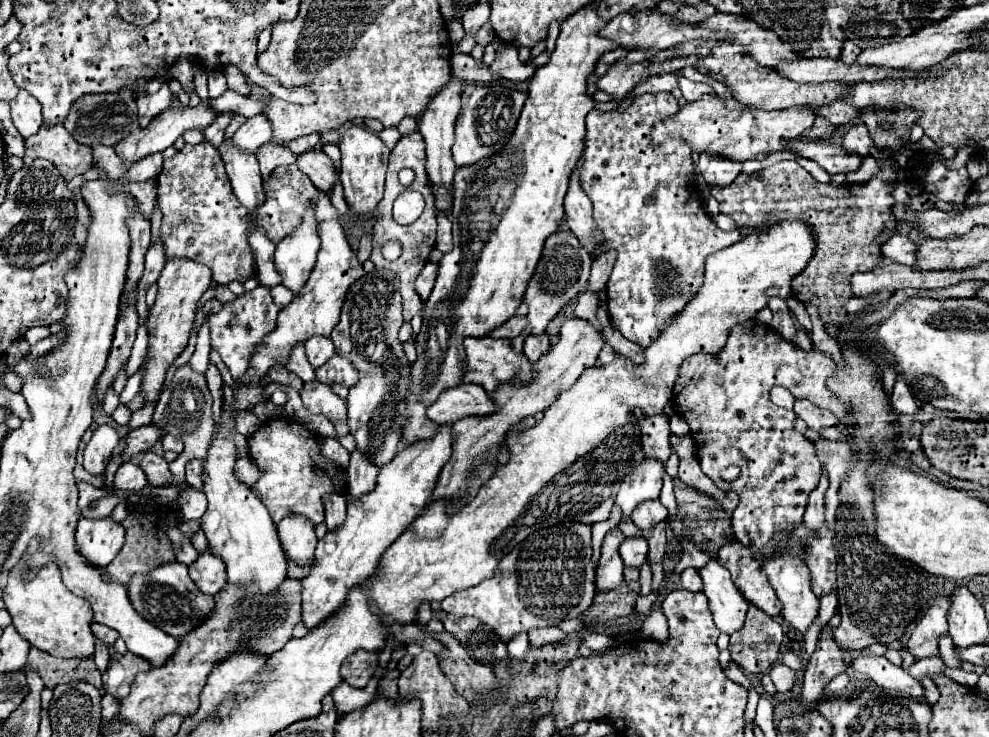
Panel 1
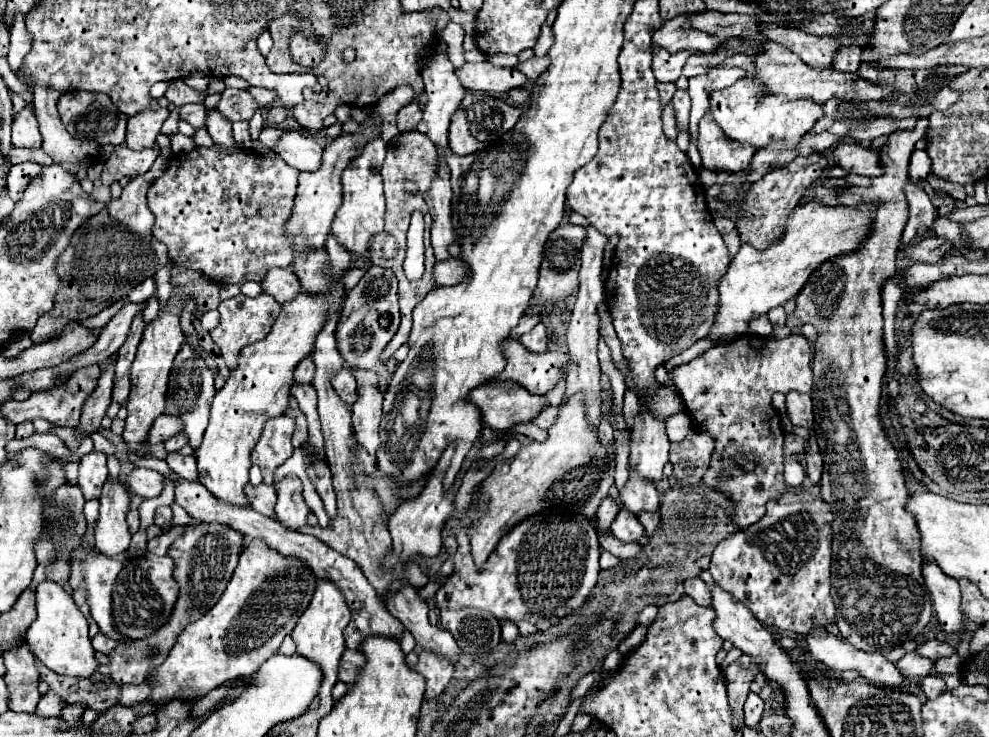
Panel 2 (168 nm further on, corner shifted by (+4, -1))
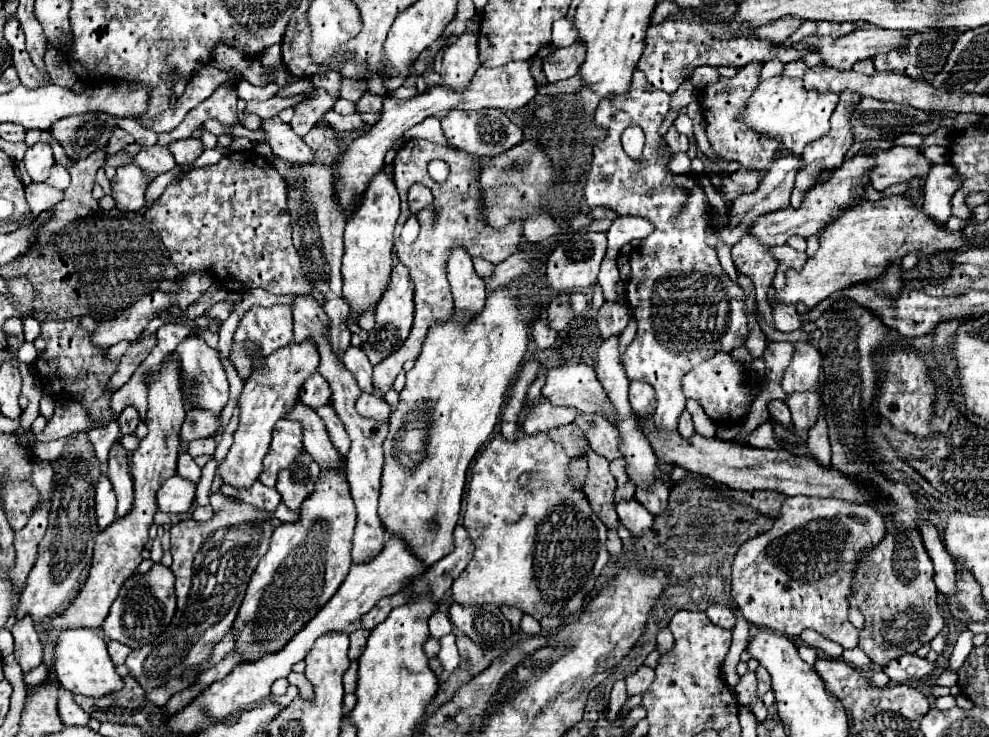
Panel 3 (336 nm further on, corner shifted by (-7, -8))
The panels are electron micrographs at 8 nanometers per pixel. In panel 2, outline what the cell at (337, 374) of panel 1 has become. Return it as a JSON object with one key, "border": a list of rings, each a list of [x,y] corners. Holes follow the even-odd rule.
{"border":[[[343,369],[341,373],[337,373],[337,375],[333,377],[333,387],[337,389],[339,397],[341,397],[345,403],[353,405],[353,403],[357,401],[357,383],[355,383],[353,375],[349,375],[347,369]]]}

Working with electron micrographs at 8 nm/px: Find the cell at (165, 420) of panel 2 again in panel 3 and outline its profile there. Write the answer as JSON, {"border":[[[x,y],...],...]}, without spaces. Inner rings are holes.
{"border":[[[188,410],[186,420],[180,428],[180,440],[192,442],[192,440],[198,440],[198,438],[208,438],[216,432],[218,424],[220,424],[220,416],[214,416],[212,412]]]}

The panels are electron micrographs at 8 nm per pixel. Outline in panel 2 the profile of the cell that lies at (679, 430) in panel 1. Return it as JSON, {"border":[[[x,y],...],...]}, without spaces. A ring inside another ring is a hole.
{"border":[[[679,411],[667,419],[667,435],[671,441],[683,441],[691,431],[691,419],[685,411]]]}

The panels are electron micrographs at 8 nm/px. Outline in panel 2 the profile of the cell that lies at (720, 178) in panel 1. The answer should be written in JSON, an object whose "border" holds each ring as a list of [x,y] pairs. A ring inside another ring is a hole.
{"border":[[[705,113],[699,121],[697,147],[707,169],[723,167],[729,171],[745,171],[749,167],[753,153],[757,151],[747,143],[733,143],[733,139],[727,139],[721,127],[713,123],[711,113]]]}

